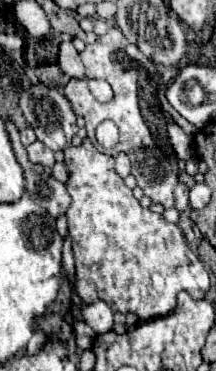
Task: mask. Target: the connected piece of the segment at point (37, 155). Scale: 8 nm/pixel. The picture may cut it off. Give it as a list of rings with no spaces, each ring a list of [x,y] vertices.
[[[34,142],[34,144],[30,144],[28,148],[28,156],[30,156],[30,160],[34,162],[34,164],[42,164],[42,166],[54,166],[54,152],[48,148],[48,146],[44,146],[42,142]]]

